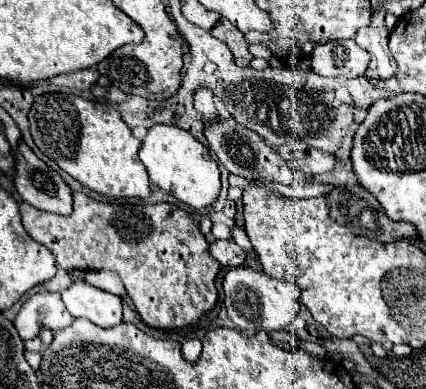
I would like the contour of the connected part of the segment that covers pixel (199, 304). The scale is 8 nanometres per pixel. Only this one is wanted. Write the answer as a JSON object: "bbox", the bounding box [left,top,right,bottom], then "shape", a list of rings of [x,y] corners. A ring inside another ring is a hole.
{"bbox":[20,193,220,329],"shape":[[[74,193],[74,213],[70,217],[40,211],[28,203],[20,203],[22,223],[24,229],[30,233],[32,239],[48,247],[56,263],[62,269],[82,269],[82,271],[100,271],[108,269],[120,275],[126,293],[130,295],[138,315],[142,321],[156,329],[182,329],[186,325],[196,323],[206,311],[216,305],[218,291],[214,279],[220,271],[220,265],[208,253],[208,241],[198,229],[200,215],[188,215],[174,203],[154,203],[154,205],[140,205],[140,203],[102,203],[86,193]]]}

